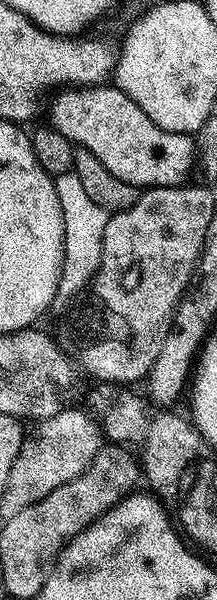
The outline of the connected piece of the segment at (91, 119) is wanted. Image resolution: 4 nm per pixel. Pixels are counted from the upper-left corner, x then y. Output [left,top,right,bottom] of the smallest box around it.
[53,86,196,190]

